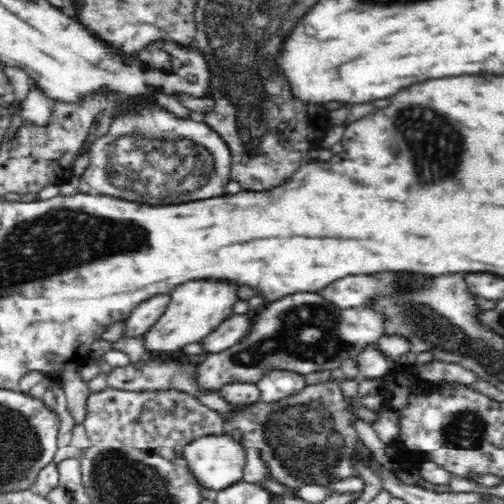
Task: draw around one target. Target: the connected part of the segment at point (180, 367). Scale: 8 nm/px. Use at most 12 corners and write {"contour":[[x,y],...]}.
{"contour":[[139,361],[107,374],[123,392],[177,389],[221,414],[233,408],[218,391],[201,392],[195,366]]}

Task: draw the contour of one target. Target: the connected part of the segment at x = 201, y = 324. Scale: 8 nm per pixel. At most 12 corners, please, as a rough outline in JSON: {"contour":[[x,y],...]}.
{"contour":[[178,285],[144,350],[170,356],[201,343],[238,300],[236,286]]}

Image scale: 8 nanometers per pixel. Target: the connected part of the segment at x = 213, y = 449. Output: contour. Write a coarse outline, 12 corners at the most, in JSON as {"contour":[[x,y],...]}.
{"contour":[[236,430],[194,438],[180,453],[212,492],[243,480],[249,446]]}

